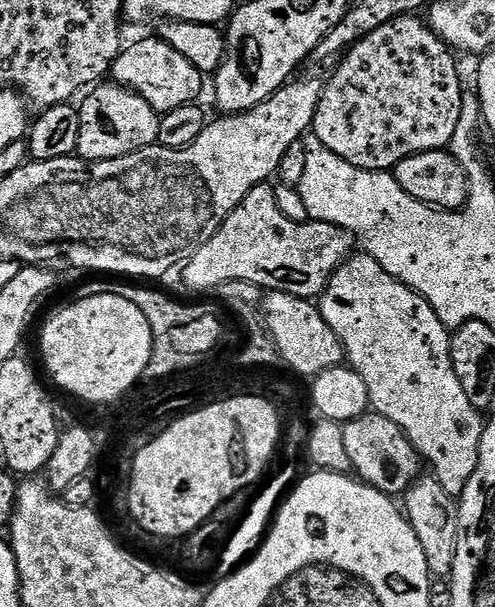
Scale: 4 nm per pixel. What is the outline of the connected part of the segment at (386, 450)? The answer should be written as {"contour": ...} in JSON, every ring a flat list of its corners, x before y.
{"contour":[[368,412,351,422,342,423,345,432,345,449,349,451,352,471,367,485,377,488,383,494,406,495,407,489,420,477,421,459,413,444,385,416]]}

